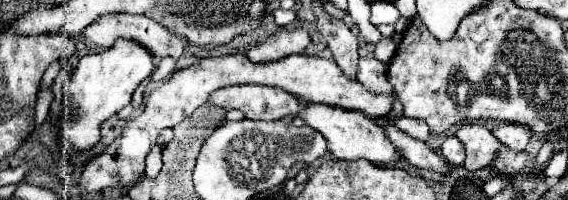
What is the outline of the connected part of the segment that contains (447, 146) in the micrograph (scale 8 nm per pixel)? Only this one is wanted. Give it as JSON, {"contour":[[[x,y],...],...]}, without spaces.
{"contour":[[[454,135],[446,137],[446,141],[442,143],[440,151],[442,151],[442,157],[448,163],[460,163],[460,165],[464,165],[464,147],[462,147],[462,143]]]}

